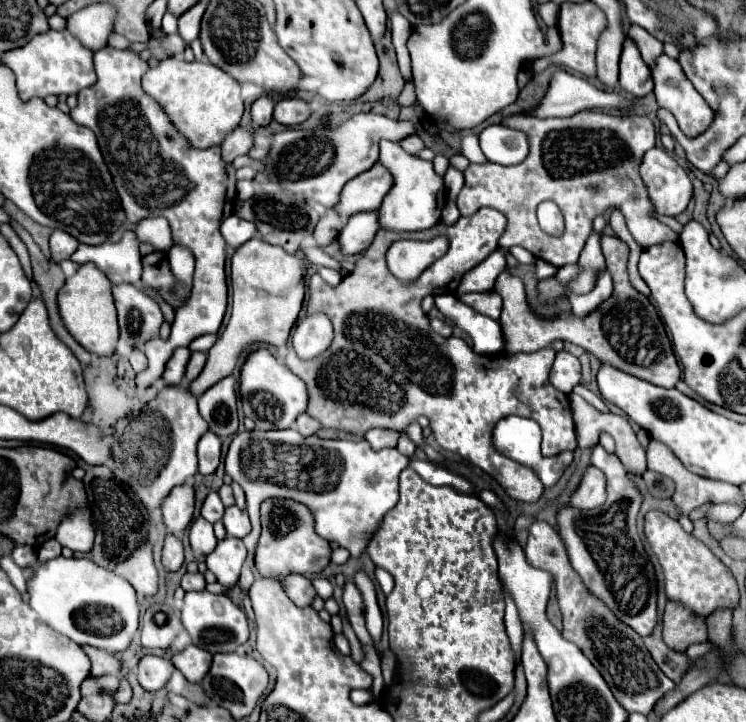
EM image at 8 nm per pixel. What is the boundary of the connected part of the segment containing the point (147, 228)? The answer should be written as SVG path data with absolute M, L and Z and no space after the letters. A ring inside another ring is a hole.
M144 218L136 224L136 238L140 242L148 242L154 246L154 250L168 252L172 248L170 240L170 226L164 218Z

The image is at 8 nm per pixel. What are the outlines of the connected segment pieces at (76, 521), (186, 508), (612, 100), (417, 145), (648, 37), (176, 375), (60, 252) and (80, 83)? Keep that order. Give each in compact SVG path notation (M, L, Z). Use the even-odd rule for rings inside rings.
M80 510L80 514L74 514L60 524L56 540L62 544L62 548L70 548L72 552L88 552L92 548L94 528L88 518L90 516L86 516L84 510Z
M182 484L174 488L162 502L164 526L170 534L180 536L182 530L190 524L194 514L194 490L192 484Z
M560 70L552 76L550 88L536 110L530 114L538 118L566 118L582 110L602 110L602 108L618 108L628 110L632 100L620 92L604 92L592 86L588 80L580 76L572 76L566 70Z
M406 136L406 138L402 138L400 142L398 142L406 152L410 152L410 154L418 154L422 148L424 148L424 144L422 144L422 140L418 138L418 136Z
M632 24L626 36L630 36L636 42L638 50L640 50L640 54L648 66L652 66L652 62L662 54L662 44L658 42L658 38L654 38L648 30L642 30L640 26Z
M188 348L174 350L174 354L166 362L166 368L164 368L164 374L162 374L162 384L164 386L178 386L178 382L182 382L188 358L190 358L190 350Z
M54 230L50 236L50 258L54 262L62 262L68 260L74 250L78 248L78 240L70 238L70 234L66 234L64 230Z
M48 30L34 36L26 46L4 52L2 64L6 64L16 74L18 94L22 100L30 100L34 96L46 98L50 94L78 94L82 88L88 88L96 82L92 52L84 48L68 30Z

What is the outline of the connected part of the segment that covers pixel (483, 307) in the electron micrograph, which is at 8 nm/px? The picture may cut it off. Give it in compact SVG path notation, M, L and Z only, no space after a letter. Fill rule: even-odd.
M470 292L470 294L456 294L462 302L478 310L480 314L486 314L494 320L498 320L500 310L502 310L502 298L496 292Z

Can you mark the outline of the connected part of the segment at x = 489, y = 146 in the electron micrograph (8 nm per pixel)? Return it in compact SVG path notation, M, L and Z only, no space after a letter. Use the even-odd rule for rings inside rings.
M496 124L482 130L480 148L490 162L512 166L520 164L528 156L528 138L520 130Z

